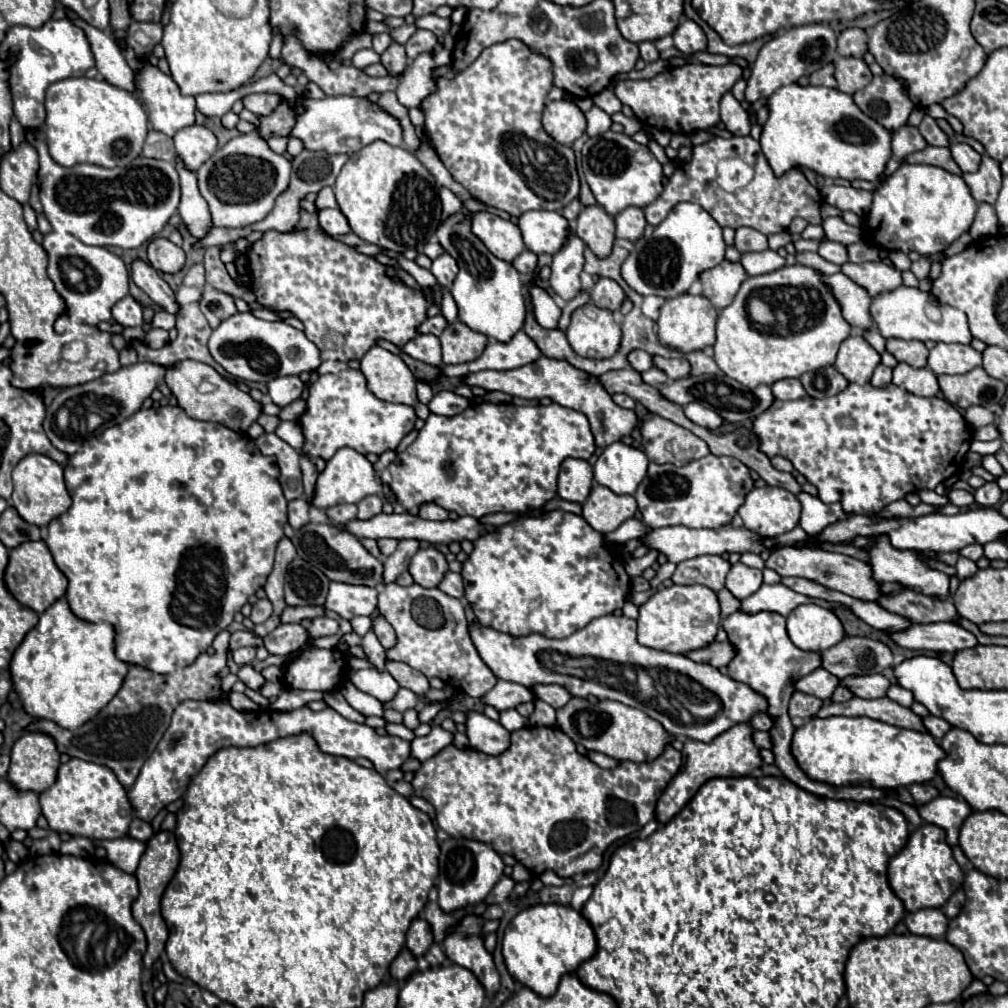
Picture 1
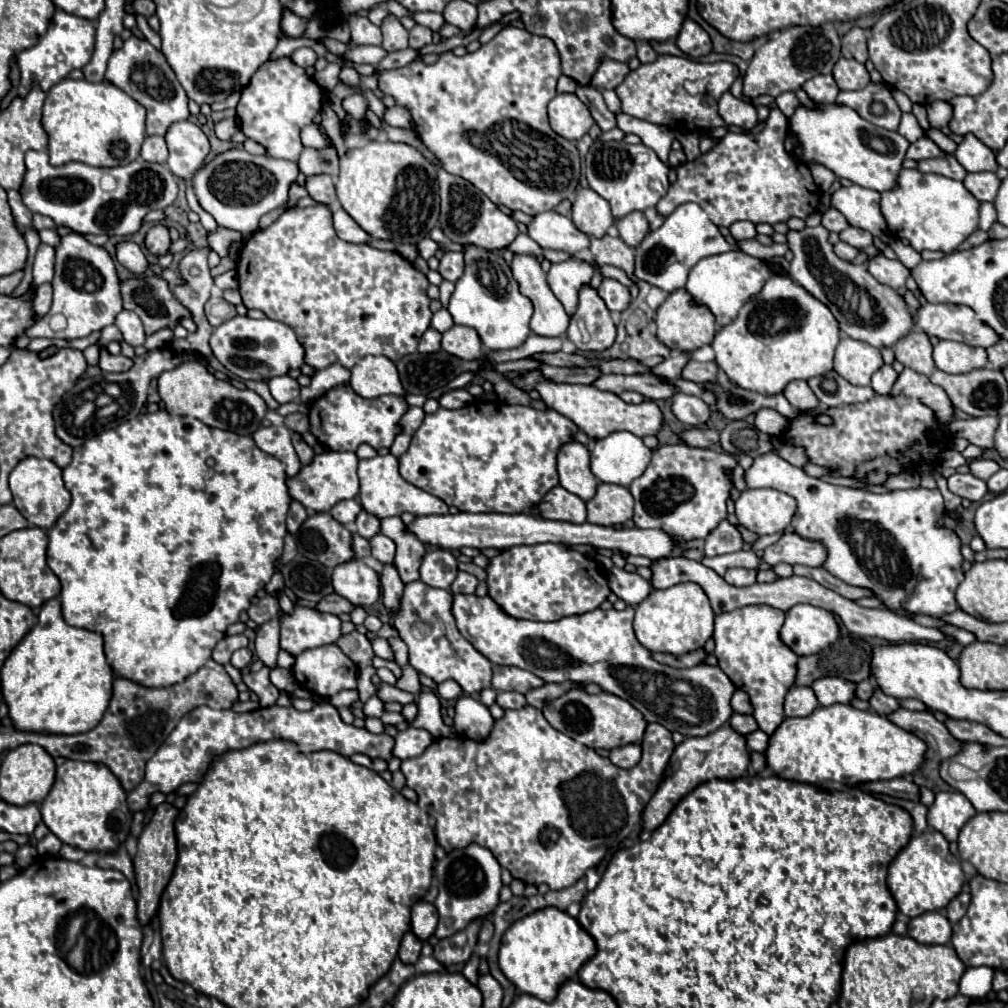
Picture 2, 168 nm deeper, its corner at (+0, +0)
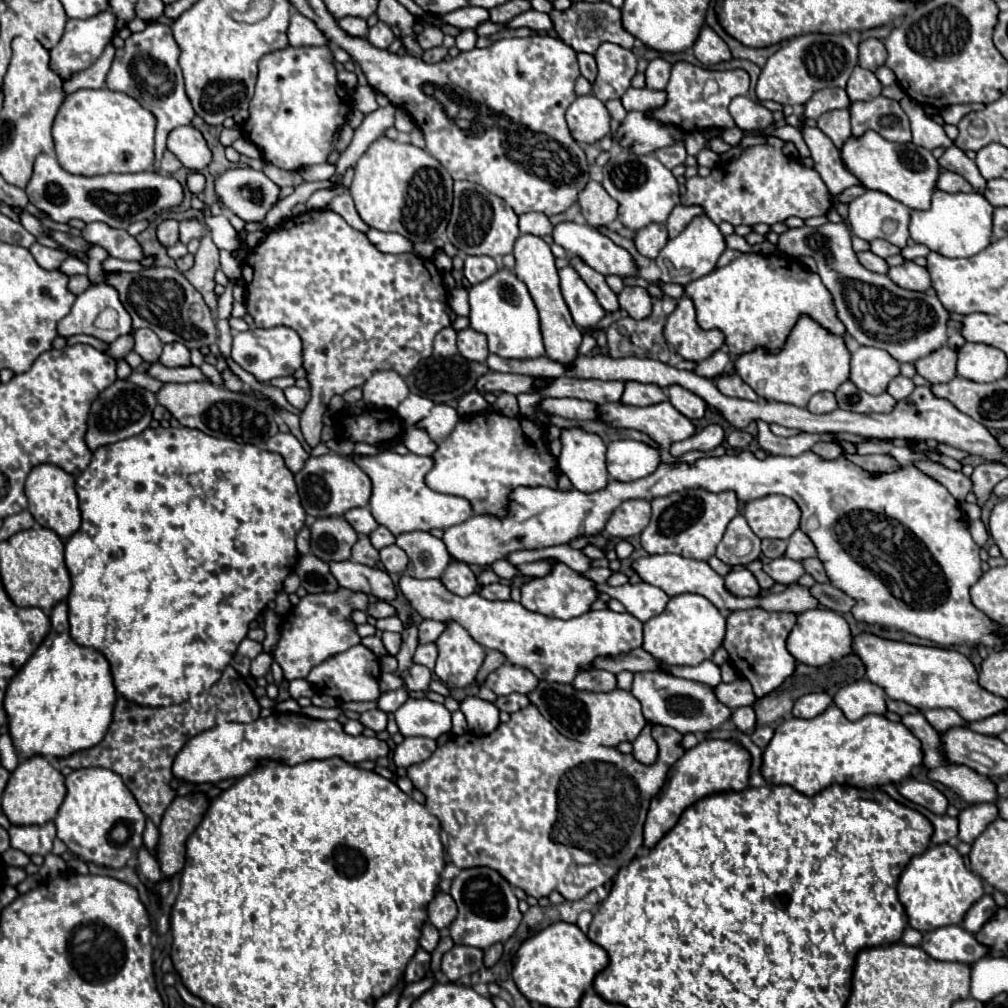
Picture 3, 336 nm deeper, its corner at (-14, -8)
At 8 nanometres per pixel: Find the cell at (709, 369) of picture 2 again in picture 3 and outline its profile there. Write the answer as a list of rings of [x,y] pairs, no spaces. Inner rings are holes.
[[[737,374],[735,376],[717,376],[717,388],[725,394],[725,396],[733,396],[733,398],[743,398],[743,400],[751,400],[751,402],[757,402],[759,396],[753,392],[751,386],[747,386]]]

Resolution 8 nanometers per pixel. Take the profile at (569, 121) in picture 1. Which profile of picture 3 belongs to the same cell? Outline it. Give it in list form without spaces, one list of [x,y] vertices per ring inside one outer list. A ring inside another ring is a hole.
[[[593,94],[577,96],[577,100],[567,108],[567,124],[571,136],[579,144],[595,144],[611,132],[611,116],[605,104]]]

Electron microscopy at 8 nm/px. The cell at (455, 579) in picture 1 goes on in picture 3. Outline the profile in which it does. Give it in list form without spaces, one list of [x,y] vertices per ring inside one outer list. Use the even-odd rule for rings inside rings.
[[[489,584],[479,592],[487,600],[511,600],[511,588],[505,584]]]

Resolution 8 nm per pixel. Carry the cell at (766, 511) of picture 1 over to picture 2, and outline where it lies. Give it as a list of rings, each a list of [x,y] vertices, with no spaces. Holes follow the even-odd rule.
[[[771,488],[743,490],[735,502],[739,524],[759,536],[787,530],[795,510],[797,502],[789,494]]]

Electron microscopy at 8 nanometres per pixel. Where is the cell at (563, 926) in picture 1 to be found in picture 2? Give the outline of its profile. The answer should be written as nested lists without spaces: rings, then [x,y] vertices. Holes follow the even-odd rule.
[[[557,908],[537,910],[509,926],[501,940],[499,968],[525,994],[551,1002],[565,980],[577,976],[577,970],[593,958],[597,946],[591,934],[567,912]]]

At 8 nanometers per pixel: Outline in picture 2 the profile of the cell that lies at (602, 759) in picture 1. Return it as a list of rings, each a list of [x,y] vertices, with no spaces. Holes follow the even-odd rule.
[[[629,744],[629,746],[621,746],[609,752],[609,760],[619,766],[619,768],[633,768],[641,758],[641,746]]]

